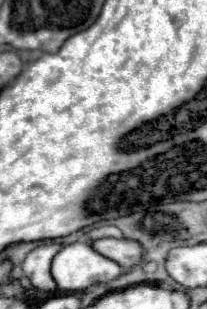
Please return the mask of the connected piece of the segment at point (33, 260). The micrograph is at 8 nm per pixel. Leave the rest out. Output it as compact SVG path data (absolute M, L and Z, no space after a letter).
M44 244L34 248L22 262L22 274L32 282L32 288L42 292L56 292L56 282L50 276L50 262L60 252L60 244Z

